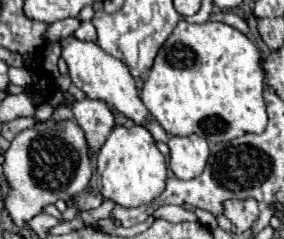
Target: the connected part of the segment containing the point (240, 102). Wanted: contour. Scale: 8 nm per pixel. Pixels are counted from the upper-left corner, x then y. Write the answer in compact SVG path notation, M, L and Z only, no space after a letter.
M182 20L158 50L154 66L150 68L150 74L144 80L140 100L144 102L148 112L160 122L160 126L172 136L198 134L206 138L210 144L216 144L230 142L238 136L244 136L246 132L260 134L264 132L268 122L266 104L262 98L264 72L260 62L262 62L260 50L240 30L224 22L188 24L186 20Z

